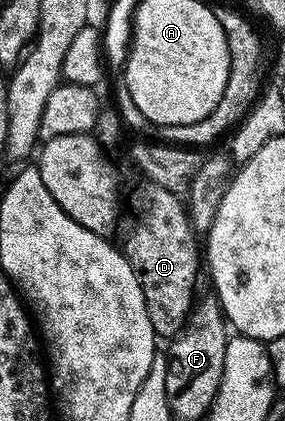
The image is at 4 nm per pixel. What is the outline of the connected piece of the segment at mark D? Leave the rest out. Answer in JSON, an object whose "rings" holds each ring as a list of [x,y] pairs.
{"rings":[[[150,181],[143,185],[134,187],[132,195],[126,198],[127,209],[132,209],[136,219],[122,245],[122,253],[138,276],[152,330],[158,336],[175,336],[185,329],[198,298],[196,281],[200,270],[202,274],[202,246],[196,243],[198,231],[192,226],[181,195],[166,192],[166,188]]]}

